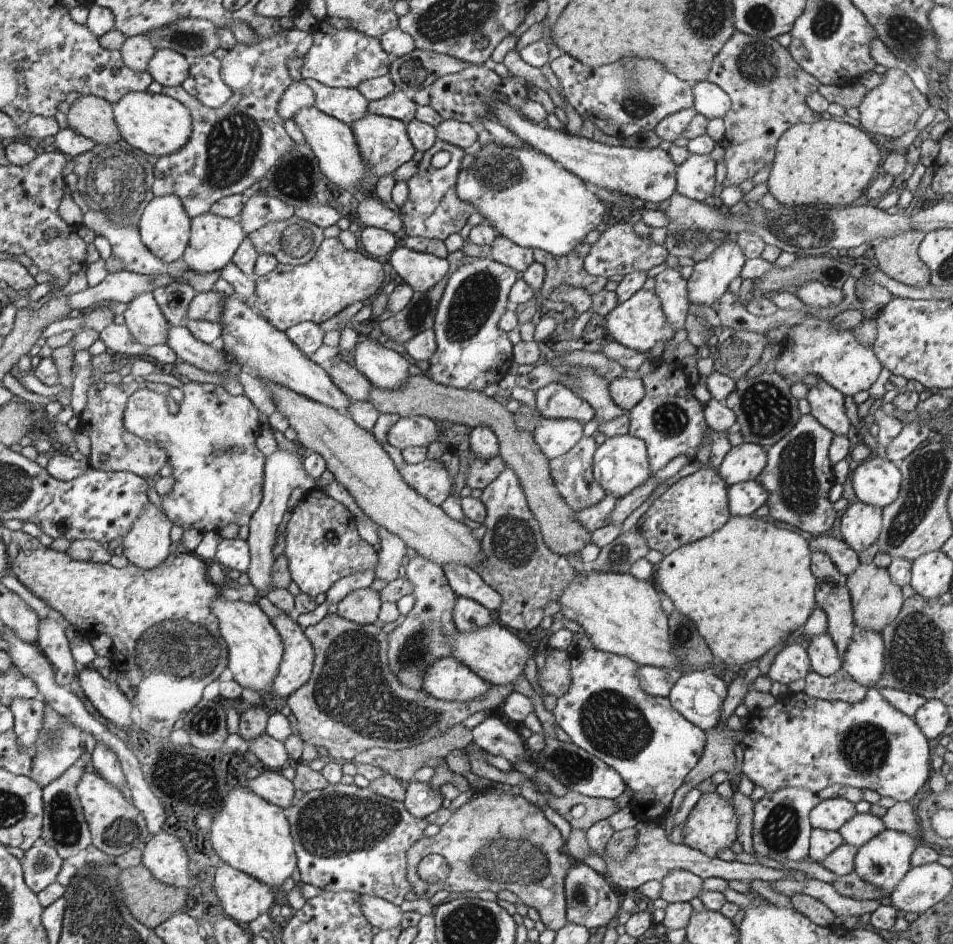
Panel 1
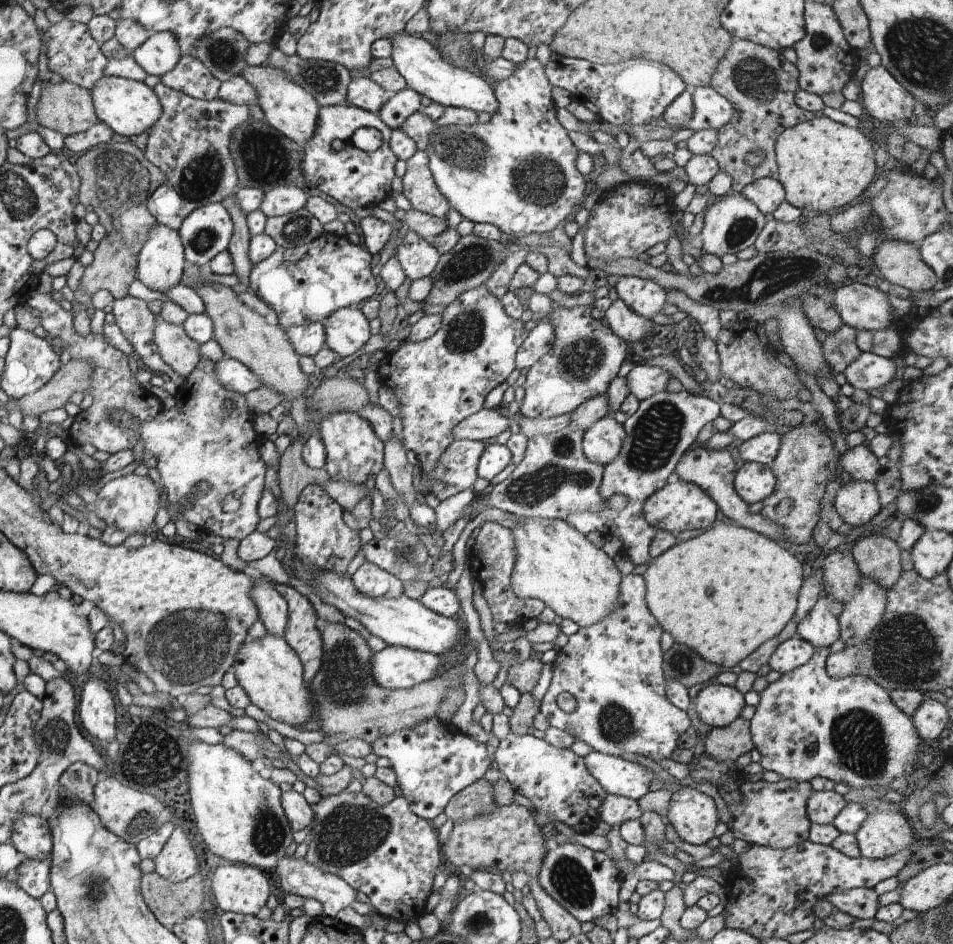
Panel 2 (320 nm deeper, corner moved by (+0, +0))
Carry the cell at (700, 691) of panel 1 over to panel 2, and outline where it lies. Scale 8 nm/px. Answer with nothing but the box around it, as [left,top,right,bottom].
[691,682,745,727]

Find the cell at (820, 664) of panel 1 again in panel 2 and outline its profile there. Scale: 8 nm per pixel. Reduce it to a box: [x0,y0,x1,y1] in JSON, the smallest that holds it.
[797,593,841,647]

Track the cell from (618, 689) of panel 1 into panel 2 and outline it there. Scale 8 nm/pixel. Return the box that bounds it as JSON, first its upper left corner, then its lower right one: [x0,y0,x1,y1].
[539,573,691,760]

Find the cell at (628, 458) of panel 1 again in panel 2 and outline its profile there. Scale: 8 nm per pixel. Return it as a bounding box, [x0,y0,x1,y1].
[583,415,625,466]

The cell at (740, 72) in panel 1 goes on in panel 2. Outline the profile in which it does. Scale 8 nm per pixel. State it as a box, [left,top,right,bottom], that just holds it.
[710,39,814,194]

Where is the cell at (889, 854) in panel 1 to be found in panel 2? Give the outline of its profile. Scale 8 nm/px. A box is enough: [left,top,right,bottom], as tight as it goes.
[855,810,916,859]

